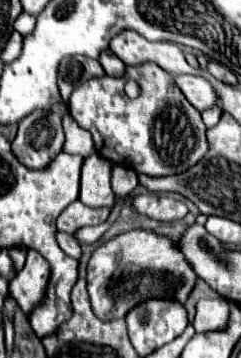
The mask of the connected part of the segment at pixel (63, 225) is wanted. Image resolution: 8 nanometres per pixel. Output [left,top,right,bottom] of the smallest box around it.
[56,201,110,233]

